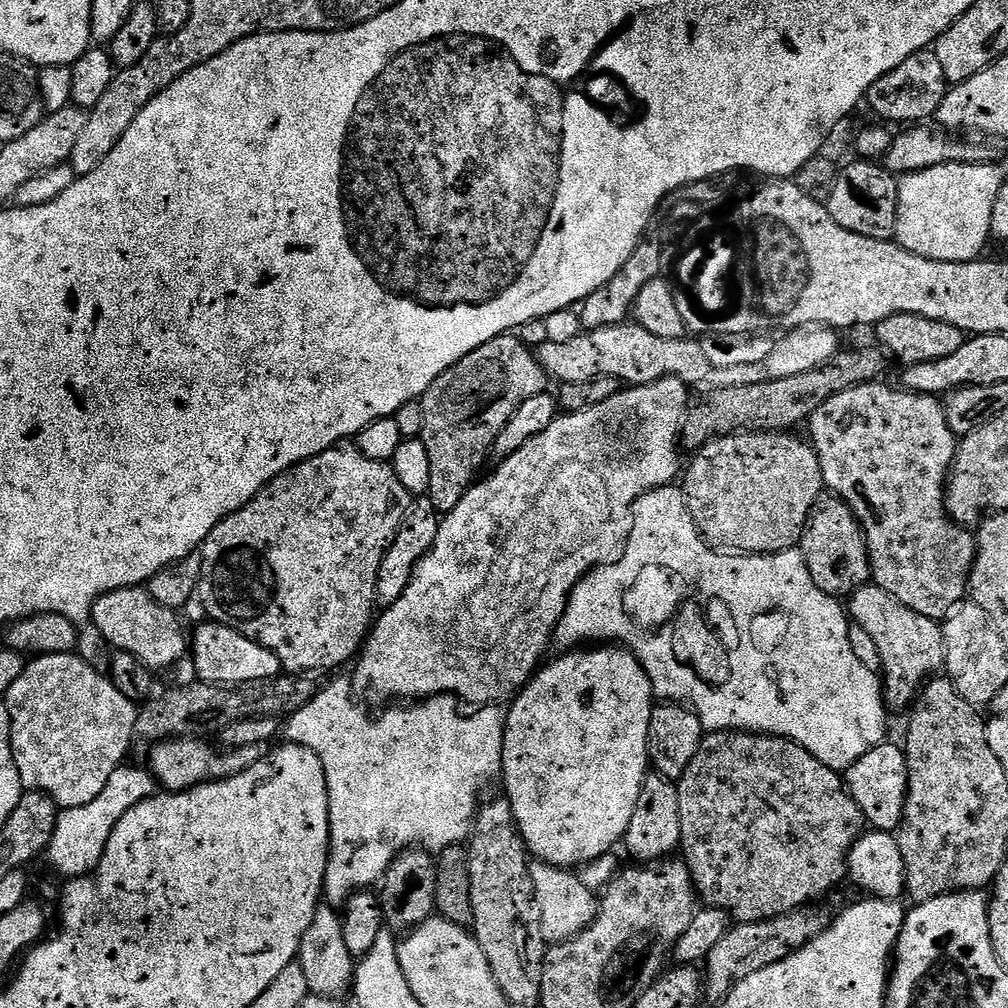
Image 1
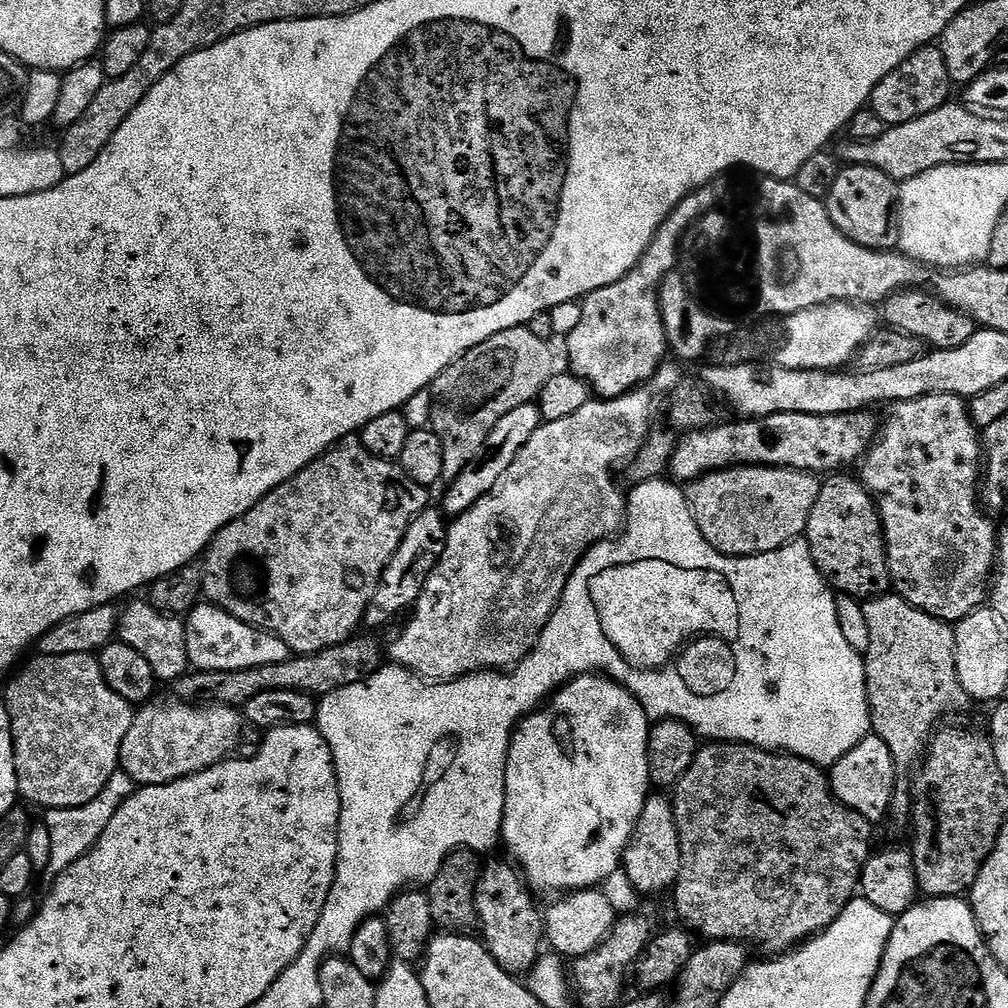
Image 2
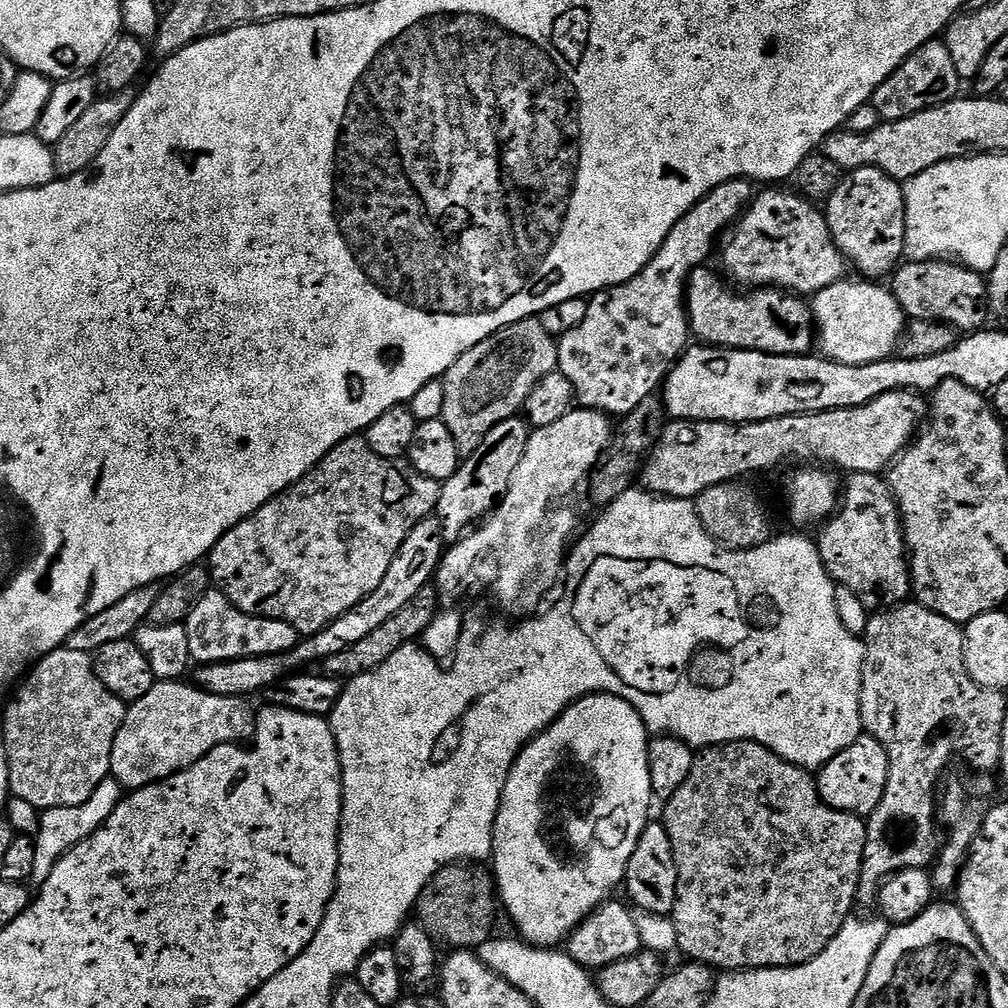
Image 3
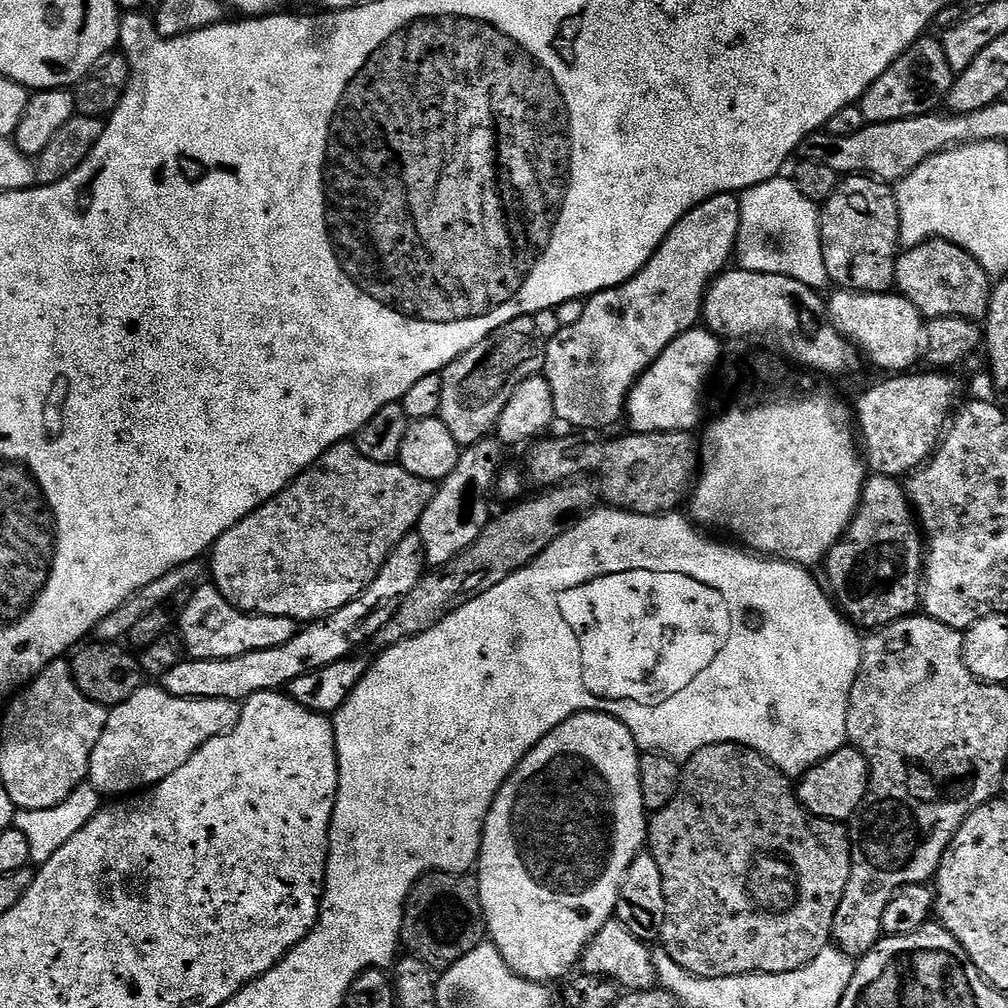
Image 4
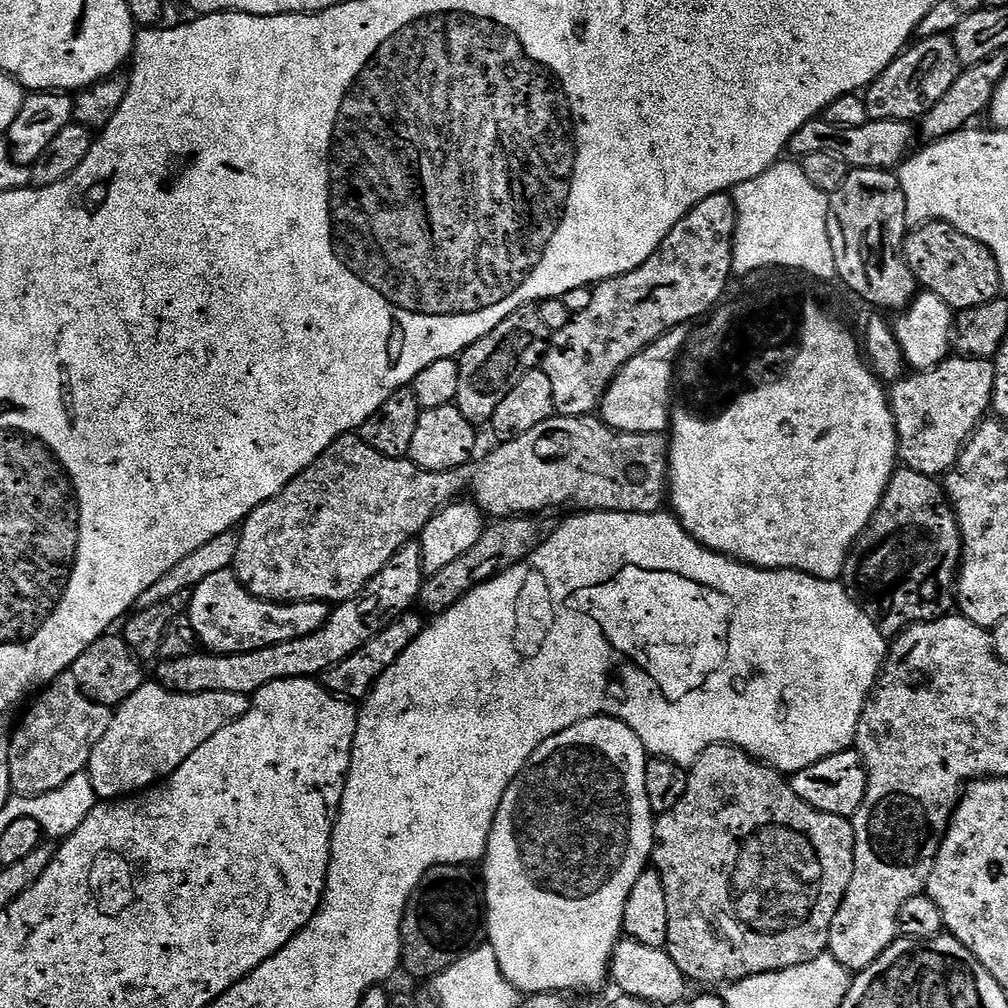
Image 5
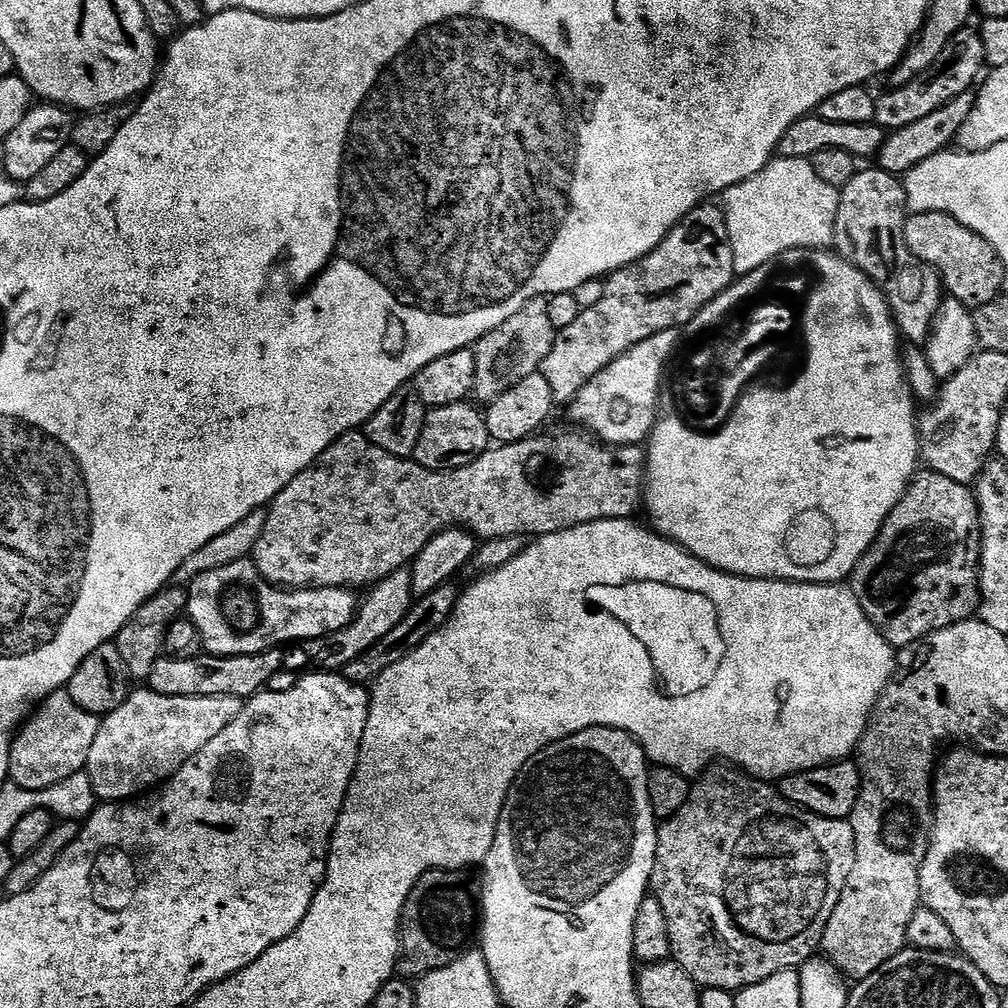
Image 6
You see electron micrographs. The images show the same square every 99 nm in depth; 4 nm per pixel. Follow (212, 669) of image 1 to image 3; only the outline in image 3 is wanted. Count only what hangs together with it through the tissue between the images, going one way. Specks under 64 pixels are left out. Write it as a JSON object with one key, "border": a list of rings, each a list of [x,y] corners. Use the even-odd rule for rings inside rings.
{"border":[[[209,590],[195,601],[184,624],[191,659],[199,665],[284,654],[300,641],[298,631],[290,623],[241,612],[217,590]]]}

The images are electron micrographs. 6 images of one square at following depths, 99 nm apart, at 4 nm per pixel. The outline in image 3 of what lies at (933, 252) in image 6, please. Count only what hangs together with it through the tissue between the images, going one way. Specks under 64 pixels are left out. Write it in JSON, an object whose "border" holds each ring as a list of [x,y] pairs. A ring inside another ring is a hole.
{"border":[[[908,260],[891,277],[890,290],[896,296],[905,317],[912,320],[936,320],[964,334],[983,329],[988,285],[981,273],[955,260]]]}

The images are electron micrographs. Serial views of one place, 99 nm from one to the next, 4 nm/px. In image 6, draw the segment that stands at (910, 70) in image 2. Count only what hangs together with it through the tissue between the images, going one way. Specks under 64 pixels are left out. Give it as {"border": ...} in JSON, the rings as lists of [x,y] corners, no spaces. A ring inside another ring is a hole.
{"border":[[[960,43],[948,44],[925,75],[914,76],[909,84],[893,87],[893,92],[888,92],[885,96],[877,95],[874,123],[885,130],[905,128],[918,122],[918,118],[926,118],[926,114],[934,114],[938,106],[944,106],[946,102],[958,98],[958,94],[969,91],[973,87],[971,84],[975,85],[981,79],[982,56],[975,43]]]}

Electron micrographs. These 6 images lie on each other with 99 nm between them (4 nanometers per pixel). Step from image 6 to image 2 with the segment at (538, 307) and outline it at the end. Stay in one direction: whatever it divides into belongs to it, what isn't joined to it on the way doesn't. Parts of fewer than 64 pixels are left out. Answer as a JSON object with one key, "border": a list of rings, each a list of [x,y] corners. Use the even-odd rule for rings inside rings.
{"border":[[[527,326],[502,330],[471,348],[430,385],[431,431],[442,442],[442,477],[450,482],[478,458],[490,430],[518,406],[533,403],[542,386],[554,375],[549,341],[532,334]]]}

